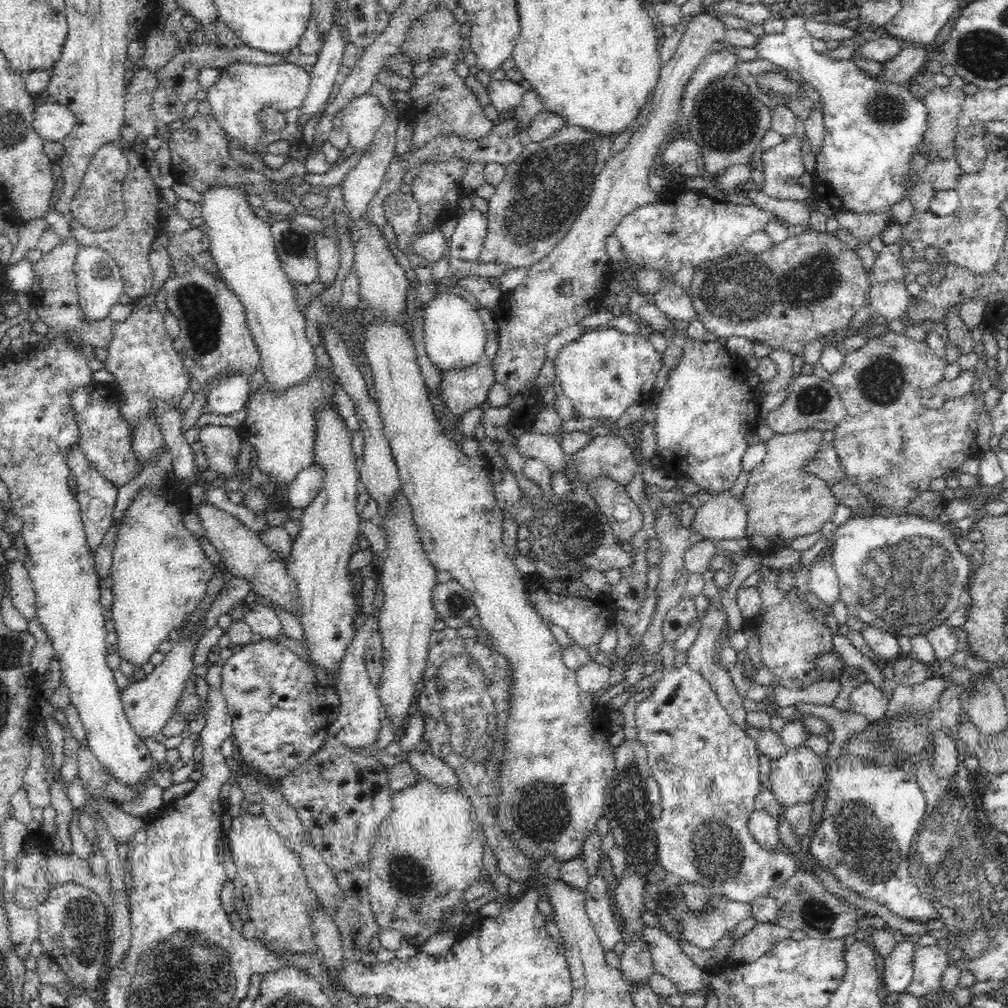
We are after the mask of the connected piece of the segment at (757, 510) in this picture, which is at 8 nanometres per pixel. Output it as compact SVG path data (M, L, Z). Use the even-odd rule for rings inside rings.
M812 427L774 433L765 442L764 460L749 472L748 484L742 493L742 500L748 506L747 540L758 534L768 541L764 550L782 550L788 548L788 542L795 536L817 532L823 522L832 521L835 507L839 504L836 495L826 481L803 470L808 458L812 458L823 441L822 433Z

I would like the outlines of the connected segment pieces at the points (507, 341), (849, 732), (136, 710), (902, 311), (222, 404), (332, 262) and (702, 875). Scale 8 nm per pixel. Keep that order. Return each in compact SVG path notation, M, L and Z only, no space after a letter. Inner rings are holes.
M701 12L687 24L680 43L668 62L663 63L658 82L652 90L652 103L646 119L628 143L615 156L608 158L596 177L586 208L580 212L567 236L539 262L532 264L524 283L512 292L502 292L502 301L495 310L498 324L498 352L492 368L496 382L508 384L512 424L532 424L540 410L538 390L534 380L547 361L546 344L560 330L582 322L584 318L599 311L609 294L606 284L614 274L606 254L606 240L615 233L620 220L632 210L659 201L660 195L648 185L650 170L664 146L676 138L676 124L680 118L680 102L684 88L692 78L696 67L710 53L714 42L723 42L726 36L724 23L712 15Z
M797 702L794 704L798 714L810 714L825 721L832 727L832 741L828 746L827 760L833 762L841 755L841 750L846 741L858 734L870 724L868 719L851 710L840 711L832 706L805 704Z
M194 624L184 626L180 640L165 654L163 662L156 665L145 679L128 684L120 692L120 700L127 713L128 721L131 722L131 726L141 738L146 739L159 734L179 706L180 698L186 688L186 680L192 675L195 666L192 658L194 658L194 648L200 638L188 640L188 636L192 636L194 628L196 628Z
M904 278L874 283L869 290L869 295L869 309L872 317L882 316L891 321L907 316L912 297L908 293Z
M230 376L224 382L218 382L210 390L207 404L212 414L230 416L244 408L250 394L250 379L244 376Z
M320 234L316 238L317 280L320 285L330 287L336 280L340 267L340 250L334 239Z
M674 664L664 666L664 670L660 670L658 680L652 684L652 688L656 686L656 692L652 696L644 698L638 706L636 706L636 729L637 738L644 745L647 751L647 761L651 767L651 777L653 777L659 785L660 806L662 812L660 819L655 821L656 827L656 842L657 847L657 868L663 871L663 874L672 872L678 877L679 882L698 883L704 887L706 893L712 893L716 896L734 900L736 902L751 903L758 897L763 897L770 892L775 886L780 886L787 878L790 878L795 873L795 869L800 867L798 856L784 849L782 844L779 848L771 852L771 850L761 848L759 842L752 837L752 833L748 830L748 820L752 812L754 812L754 796L760 793L761 781L759 780L759 752L756 747L756 742L747 736L743 730L730 730L732 726L737 726L732 721L731 714L721 705L716 695L716 690L708 683L708 679L702 675L700 671L692 668L692 666L682 664L678 666L678 670L674 668Z

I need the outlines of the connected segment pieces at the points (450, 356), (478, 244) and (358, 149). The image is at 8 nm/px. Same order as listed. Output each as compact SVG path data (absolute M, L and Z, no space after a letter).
M456 294L436 295L427 303L423 318L423 339L426 342L426 354L436 368L451 372L482 363L487 330L477 311Z
M470 209L458 216L457 228L452 234L452 257L474 262L480 258L487 233L488 219L481 211Z
M366 92L352 98L352 102L342 108L340 115L343 127L349 132L349 146L354 148L353 153L363 155L383 123L386 110L379 99Z

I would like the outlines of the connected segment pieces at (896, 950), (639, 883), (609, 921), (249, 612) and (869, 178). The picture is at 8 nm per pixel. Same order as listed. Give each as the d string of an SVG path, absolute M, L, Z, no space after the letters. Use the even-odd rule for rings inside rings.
M914 939L896 943L896 946L884 957L884 979L885 989L892 994L902 994L912 982L914 969Z
M628 866L615 888L615 900L623 918L623 928L627 928L633 936L640 939L642 939L642 930L647 926L640 915L646 910L642 901L646 884L646 879L637 872L637 868Z
M594 875L589 880L585 891L586 912L593 922L597 938L604 950L613 950L618 942L622 941L622 931L616 923L614 905L610 903L610 889L604 875Z
M252 601L250 604L244 605L243 618L256 634L260 634L262 639L285 636L276 610L272 606L257 604Z
M802 11L790 16L786 30L779 34L768 34L759 38L754 46L760 58L781 66L784 70L796 71L818 94L823 111L824 140L820 144L815 161L814 188L818 198L834 210L844 210L852 214L886 214L894 204L902 202L912 185L912 156L916 156L924 132L928 128L928 109L920 98L916 98L904 84L894 81L876 80L862 68L858 68L852 59L830 58L819 53L812 46L812 36L805 27L807 15Z

